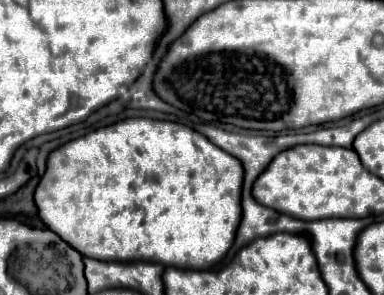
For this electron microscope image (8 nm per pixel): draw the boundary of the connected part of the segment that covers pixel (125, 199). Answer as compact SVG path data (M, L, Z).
M132 117L132 119L124 119L124 121L118 121L108 127L96 129L80 139L74 139L62 147L54 149L48 155L46 173L36 187L34 201L38 207L38 215L46 223L46 227L52 229L54 233L58 233L60 237L64 237L84 257L96 257L96 259L104 259L104 261L152 261L152 263L162 263L166 267L176 265L180 269L210 269L226 257L226 253L230 251L230 247L234 243L236 229L240 225L240 213L242 213L242 209L240 209L242 183L244 183L244 165L240 165L240 161L236 157L232 157L230 153L218 149L218 145L212 145L212 141L208 141L208 137L204 137L202 133L198 133L186 125L180 125L180 123L172 123L172 121Z

